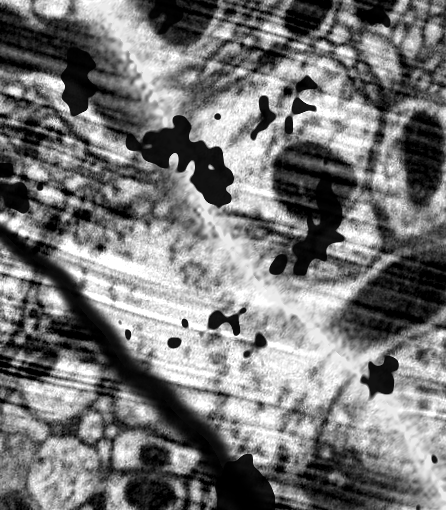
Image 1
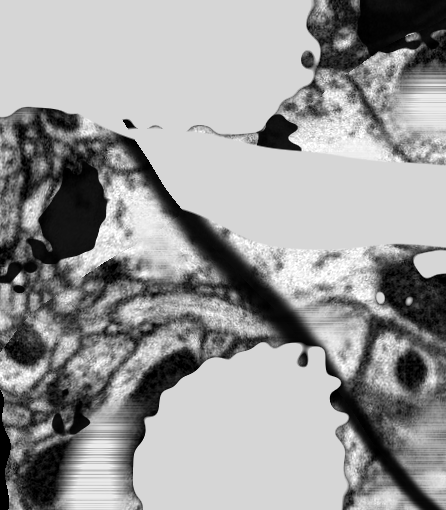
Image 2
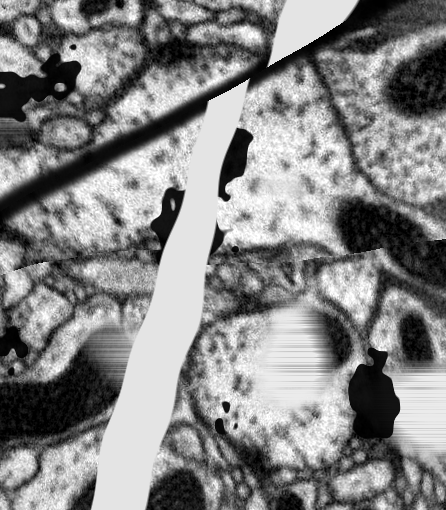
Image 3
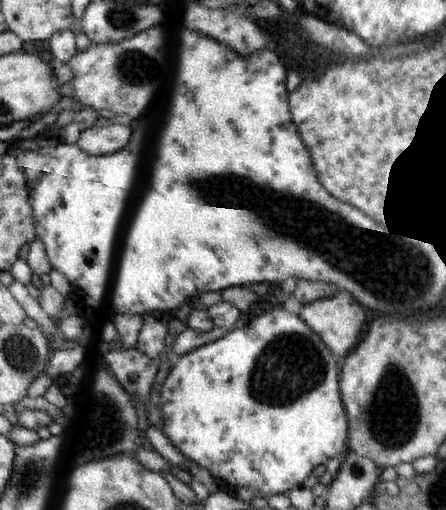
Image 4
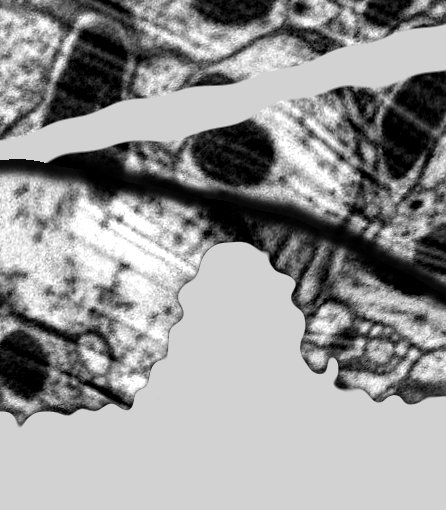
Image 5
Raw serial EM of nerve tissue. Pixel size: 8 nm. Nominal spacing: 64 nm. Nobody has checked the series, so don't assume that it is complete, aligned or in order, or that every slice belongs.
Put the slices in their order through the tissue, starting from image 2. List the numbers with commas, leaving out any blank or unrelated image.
2, 3, 1, 4, 5

